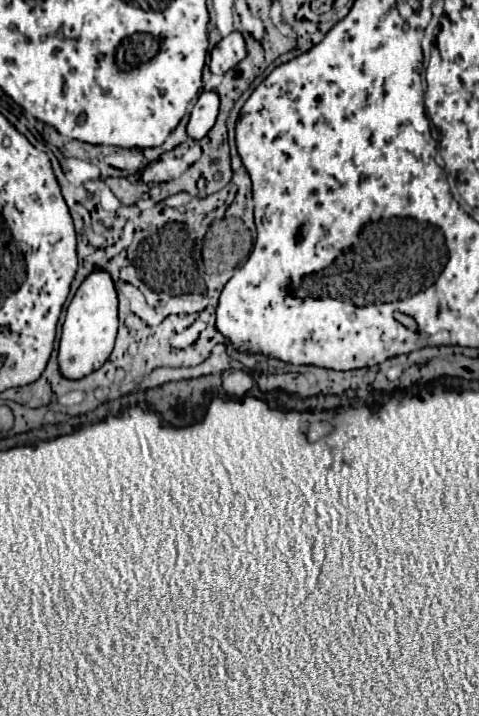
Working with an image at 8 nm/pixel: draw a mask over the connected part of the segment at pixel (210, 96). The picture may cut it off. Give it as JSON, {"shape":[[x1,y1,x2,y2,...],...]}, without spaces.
{"shape":[[203,91,191,109,187,135,191,139,203,139,215,125,217,113,219,113,219,95,213,91]]}

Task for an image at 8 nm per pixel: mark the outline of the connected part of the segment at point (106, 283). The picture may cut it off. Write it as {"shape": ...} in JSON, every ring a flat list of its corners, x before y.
{"shape":[[95,271,83,281,67,309,61,333,61,347,58,351,59,369,63,377,75,381,97,371,109,359,115,335,117,335,117,291,107,271]]}

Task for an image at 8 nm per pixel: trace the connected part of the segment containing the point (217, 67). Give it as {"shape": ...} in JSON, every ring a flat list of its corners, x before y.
{"shape":[[239,31,229,33,227,37,223,37,211,51,211,61,209,61,209,69,215,75,225,75,231,67,235,67,243,57,247,55,245,51,245,41,243,35]]}

